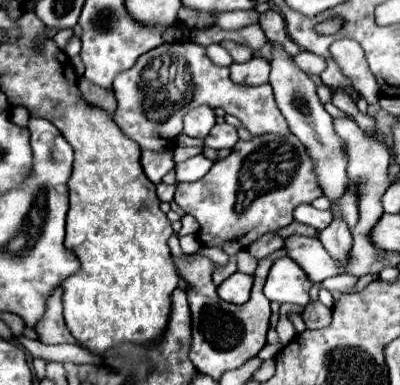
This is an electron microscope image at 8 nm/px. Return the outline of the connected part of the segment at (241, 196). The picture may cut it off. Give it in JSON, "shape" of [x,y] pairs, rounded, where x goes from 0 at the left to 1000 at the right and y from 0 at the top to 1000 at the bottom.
{"shape":[[[670,345],[670,351],[645,351],[630,356],[625,366],[595,366],[595,387],[580,387],[580,397],[565,413],[550,413],[530,429],[530,439],[485,475],[445,475],[440,486],[440,512],[435,522],[475,558],[490,564],[500,579],[500,626],[510,636],[540,636],[555,642],[575,675],[560,694],[540,688],[530,709],[530,730],[550,740],[565,719],[575,719],[590,704],[590,678],[585,657],[605,652],[620,642],[620,631],[640,626],[650,610],[690,600],[700,590],[715,590],[720,579],[735,574],[730,553],[745,532],[755,527],[780,527],[790,512],[800,512],[805,496],[790,481],[790,465],[780,455],[780,413],[765,397],[765,382],[735,356],[735,351],[695,351],[695,345]]]}

